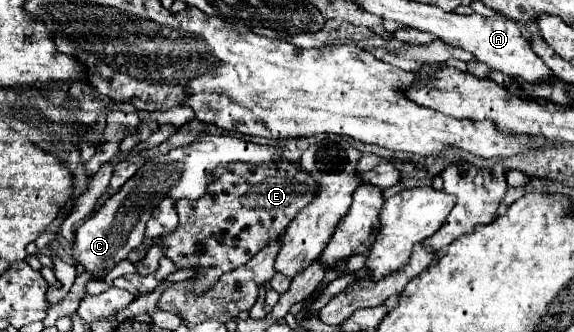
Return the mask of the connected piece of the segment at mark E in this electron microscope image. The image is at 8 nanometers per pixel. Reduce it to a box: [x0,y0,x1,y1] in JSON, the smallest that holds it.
[160,157,318,295]

